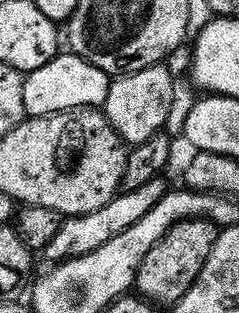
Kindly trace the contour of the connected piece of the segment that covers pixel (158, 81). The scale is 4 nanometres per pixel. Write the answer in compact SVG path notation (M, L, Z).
M167 64L141 68L141 72L129 72L111 78L109 92L101 107L109 124L121 135L128 147L149 140L149 136L164 129L171 105L175 102L175 78Z

